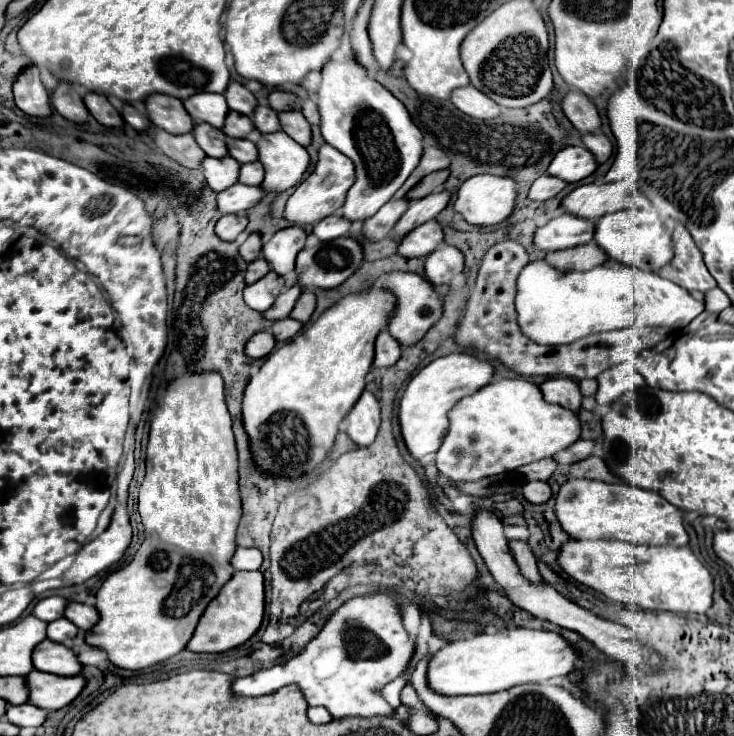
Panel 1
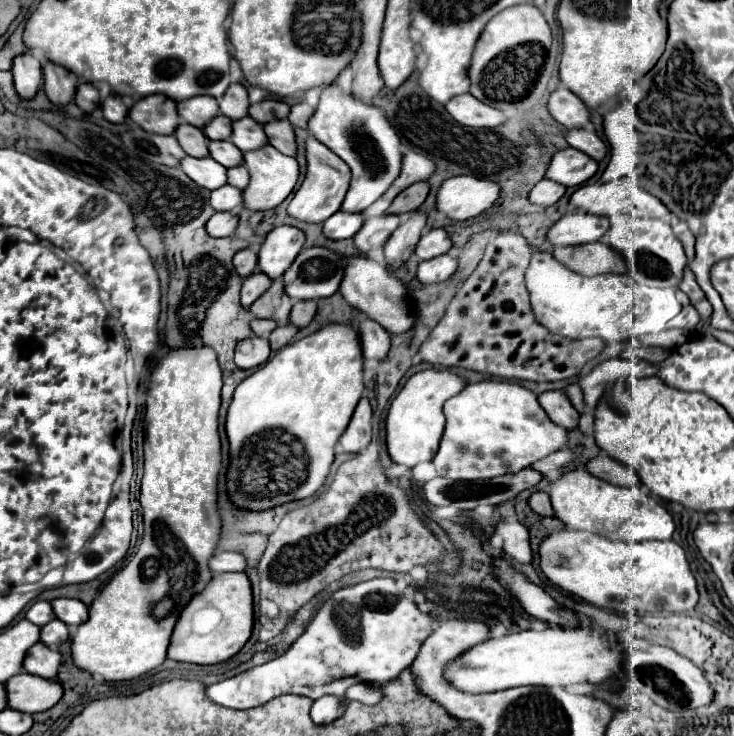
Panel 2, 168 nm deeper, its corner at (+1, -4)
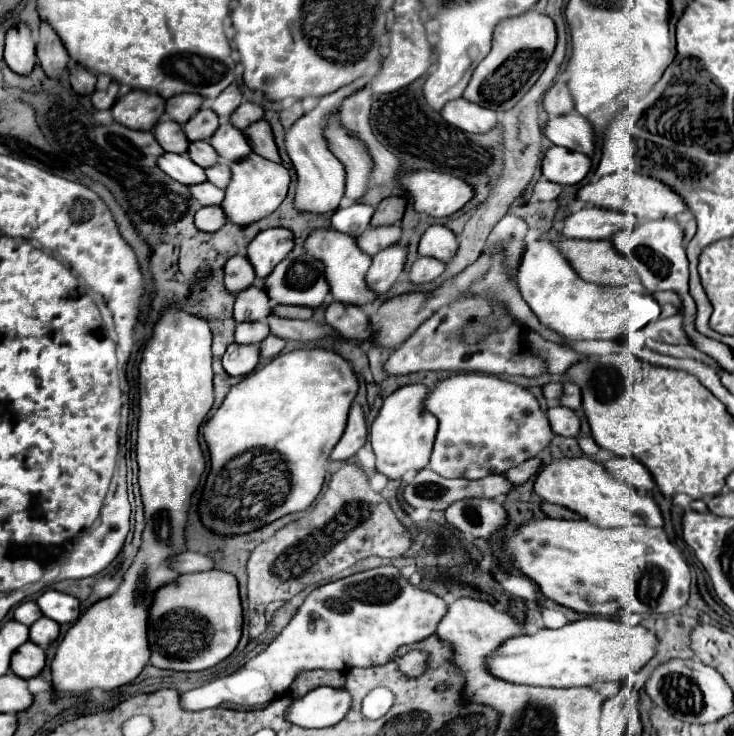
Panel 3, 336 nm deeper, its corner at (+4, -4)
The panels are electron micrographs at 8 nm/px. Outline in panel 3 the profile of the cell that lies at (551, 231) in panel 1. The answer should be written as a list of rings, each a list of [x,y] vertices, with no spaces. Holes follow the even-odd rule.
[[[583,208],[565,218],[561,234],[565,238],[579,240],[603,240],[611,238],[617,230],[633,224],[633,218],[623,212],[603,210],[603,208]]]

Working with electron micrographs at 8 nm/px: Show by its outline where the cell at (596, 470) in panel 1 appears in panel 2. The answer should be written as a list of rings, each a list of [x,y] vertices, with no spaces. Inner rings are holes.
[[[604,454],[604,458],[598,456],[598,458],[590,460],[590,462],[586,464],[586,468],[588,468],[590,474],[594,474],[594,476],[598,476],[598,478],[604,478],[604,480],[610,482],[610,484],[628,486],[628,488],[640,488],[640,486],[642,486],[638,474],[636,474],[630,466],[616,462],[616,460],[612,460],[610,456],[606,456],[606,454]]]

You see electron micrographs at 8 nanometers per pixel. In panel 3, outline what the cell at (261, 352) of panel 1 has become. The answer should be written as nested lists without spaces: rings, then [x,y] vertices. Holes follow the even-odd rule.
[[[233,342],[223,356],[223,368],[231,376],[245,376],[245,374],[253,372],[257,362],[259,362],[259,346],[257,344]]]

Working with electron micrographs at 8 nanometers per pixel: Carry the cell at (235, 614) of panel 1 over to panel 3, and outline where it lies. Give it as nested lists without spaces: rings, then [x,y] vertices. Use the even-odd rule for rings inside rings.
[[[223,570],[183,574],[175,584],[169,584],[155,594],[149,624],[151,664],[183,672],[211,668],[237,648],[241,626],[243,606],[235,576]]]

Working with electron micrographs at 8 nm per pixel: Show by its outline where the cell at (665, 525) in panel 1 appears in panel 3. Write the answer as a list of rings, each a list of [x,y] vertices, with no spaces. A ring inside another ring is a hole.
[[[563,458],[553,460],[545,466],[535,480],[535,492],[551,504],[559,504],[569,508],[571,512],[579,514],[593,526],[599,528],[623,528],[623,526],[651,526],[661,528],[663,516],[659,506],[651,496],[639,496],[635,488],[615,480],[601,468],[599,462],[589,458]]]

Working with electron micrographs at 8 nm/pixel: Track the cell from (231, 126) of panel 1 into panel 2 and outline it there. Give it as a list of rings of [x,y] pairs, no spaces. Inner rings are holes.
[[[218,114],[202,128],[202,132],[208,140],[228,140],[232,134],[232,122],[226,116]]]

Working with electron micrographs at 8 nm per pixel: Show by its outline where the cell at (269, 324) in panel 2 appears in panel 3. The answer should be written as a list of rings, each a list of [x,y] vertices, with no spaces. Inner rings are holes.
[[[243,322],[237,324],[235,342],[237,344],[259,344],[269,336],[269,328],[265,322]]]

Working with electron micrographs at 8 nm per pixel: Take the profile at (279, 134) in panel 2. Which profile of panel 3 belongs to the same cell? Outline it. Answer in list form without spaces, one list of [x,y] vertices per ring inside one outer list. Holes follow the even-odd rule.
[[[259,120],[255,124],[251,124],[245,130],[245,136],[249,138],[249,144],[253,148],[253,152],[257,152],[259,156],[267,156],[267,160],[273,162],[281,162],[277,144],[275,144],[275,136],[271,130],[271,124],[267,120]]]

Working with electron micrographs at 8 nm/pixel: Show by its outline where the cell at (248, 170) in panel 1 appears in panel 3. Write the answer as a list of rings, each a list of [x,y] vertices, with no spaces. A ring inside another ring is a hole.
[[[219,162],[219,164],[211,166],[211,168],[207,168],[205,172],[207,172],[207,180],[209,180],[211,184],[215,184],[215,186],[219,186],[219,188],[227,188],[227,184],[229,184],[229,180],[231,180],[231,170],[229,170],[227,164]]]

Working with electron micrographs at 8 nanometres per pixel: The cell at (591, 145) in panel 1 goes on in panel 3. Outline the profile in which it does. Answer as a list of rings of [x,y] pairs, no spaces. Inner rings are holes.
[[[571,112],[567,116],[549,118],[545,126],[545,136],[555,144],[563,146],[575,152],[583,152],[587,156],[593,156],[595,144],[593,144],[593,130],[587,118]]]

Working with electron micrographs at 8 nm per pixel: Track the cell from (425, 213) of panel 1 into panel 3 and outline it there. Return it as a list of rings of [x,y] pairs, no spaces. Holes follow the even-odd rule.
[[[405,242],[391,244],[389,248],[375,254],[373,264],[367,272],[367,286],[373,288],[379,296],[383,296],[393,286],[393,282],[399,278],[399,274],[403,272],[405,260],[407,260]]]

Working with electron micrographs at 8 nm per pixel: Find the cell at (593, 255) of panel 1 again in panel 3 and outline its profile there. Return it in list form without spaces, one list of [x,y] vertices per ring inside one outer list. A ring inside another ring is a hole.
[[[561,240],[559,242],[559,252],[569,260],[571,268],[587,282],[595,282],[601,286],[626,286],[634,292],[648,292],[643,286],[637,267],[633,264],[633,256],[623,256],[621,252],[611,246],[609,240]]]

